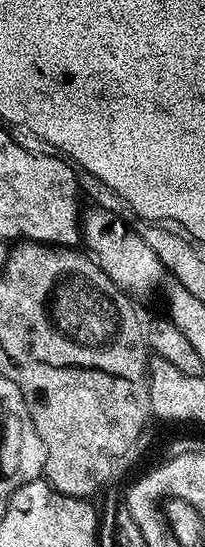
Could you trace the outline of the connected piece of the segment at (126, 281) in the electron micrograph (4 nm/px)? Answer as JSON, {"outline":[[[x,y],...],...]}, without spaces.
{"outline":[[[90,206],[87,212],[85,209],[81,213],[80,236],[84,244],[86,240],[87,246],[85,245],[85,247],[88,249],[89,255],[97,260],[100,267],[104,270],[104,274],[108,274],[108,278],[112,278],[115,286],[127,294],[150,292],[162,279],[167,279],[166,267],[160,262],[160,258],[156,258],[156,254],[152,254],[152,246],[148,246],[148,242],[144,242],[144,238],[140,238],[140,234],[132,231],[130,225],[123,222],[114,212],[109,212],[107,208]]]}

